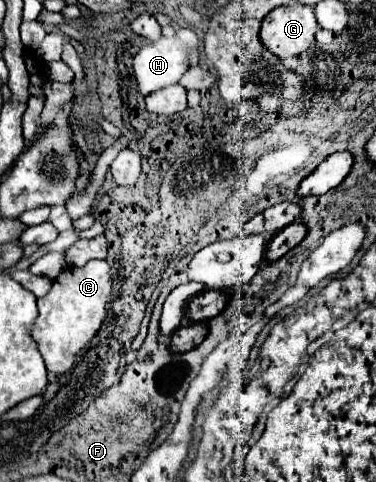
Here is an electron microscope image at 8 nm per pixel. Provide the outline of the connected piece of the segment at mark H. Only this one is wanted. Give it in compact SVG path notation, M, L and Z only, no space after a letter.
M181 29L181 31L177 31L175 39L163 37L157 43L149 43L149 45L141 47L141 51L133 57L133 77L137 83L137 93L147 97L147 95L155 93L157 89L163 89L163 87L177 83L183 77L183 73L189 69L187 49L197 47L197 45L199 45L197 33L193 29Z

